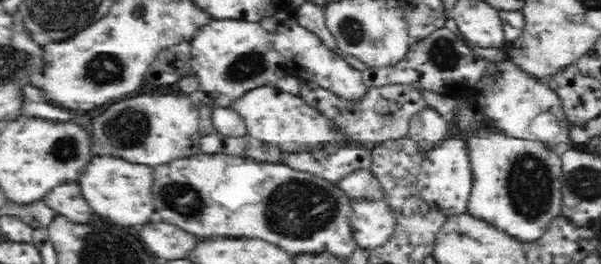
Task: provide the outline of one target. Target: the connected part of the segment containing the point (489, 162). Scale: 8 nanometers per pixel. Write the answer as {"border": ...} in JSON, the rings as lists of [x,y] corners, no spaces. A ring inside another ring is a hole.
{"border":[[[485,135],[467,139],[473,163],[473,193],[469,213],[485,219],[521,242],[536,241],[545,227],[564,209],[564,171],[561,151],[543,141],[507,135]]]}

